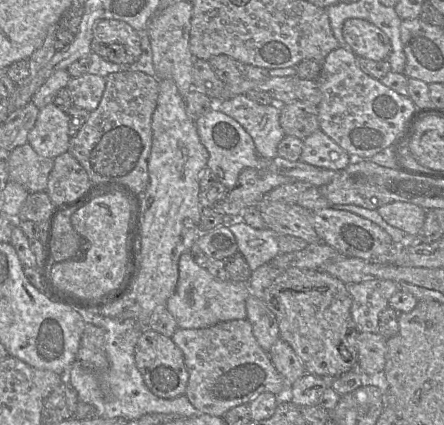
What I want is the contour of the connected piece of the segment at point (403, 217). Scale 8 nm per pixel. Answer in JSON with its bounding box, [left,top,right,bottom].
[377,202,426,237]

